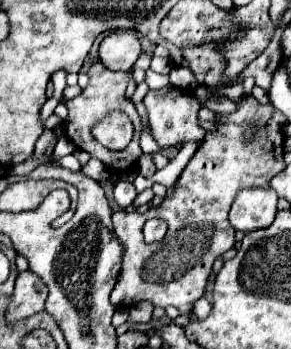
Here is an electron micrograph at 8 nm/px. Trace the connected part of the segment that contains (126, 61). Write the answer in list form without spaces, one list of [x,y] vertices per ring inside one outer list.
[[[110,33],[100,43],[100,61],[112,71],[130,71],[140,53],[140,41],[130,33]]]

